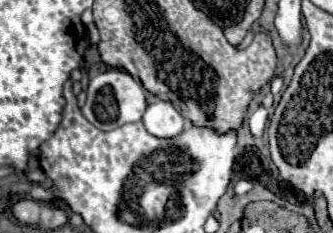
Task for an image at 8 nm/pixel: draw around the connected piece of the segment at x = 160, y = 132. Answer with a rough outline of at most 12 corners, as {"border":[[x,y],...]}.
{"border":[[152,102],[142,118],[156,138],[184,132],[184,118],[170,102]]}

